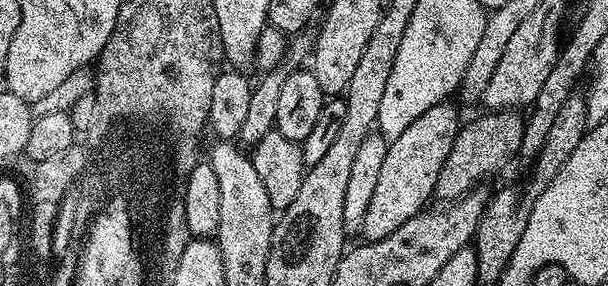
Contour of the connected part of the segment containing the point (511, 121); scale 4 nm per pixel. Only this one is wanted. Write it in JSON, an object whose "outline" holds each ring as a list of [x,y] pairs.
{"outline":[[[494,110],[482,113],[482,118],[460,127],[455,136],[455,144],[451,144],[451,152],[447,160],[443,160],[443,168],[439,172],[439,180],[433,189],[434,195],[441,200],[456,200],[478,189],[484,178],[501,170],[512,158],[520,155],[521,141],[525,131],[525,118],[517,110]]]}

